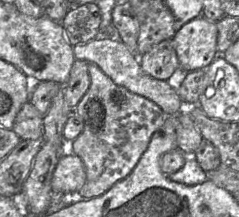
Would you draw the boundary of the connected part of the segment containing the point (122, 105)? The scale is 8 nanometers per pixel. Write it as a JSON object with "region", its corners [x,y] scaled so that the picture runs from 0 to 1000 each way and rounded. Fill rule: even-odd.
{"region":[[[368,290],[368,336],[372,410],[305,516],[347,553],[347,604],[280,664],[280,687],[322,714],[356,765],[360,839],[331,880],[347,917],[410,908],[527,820],[577,756],[695,535],[632,461],[481,387],[397,290]]]}

